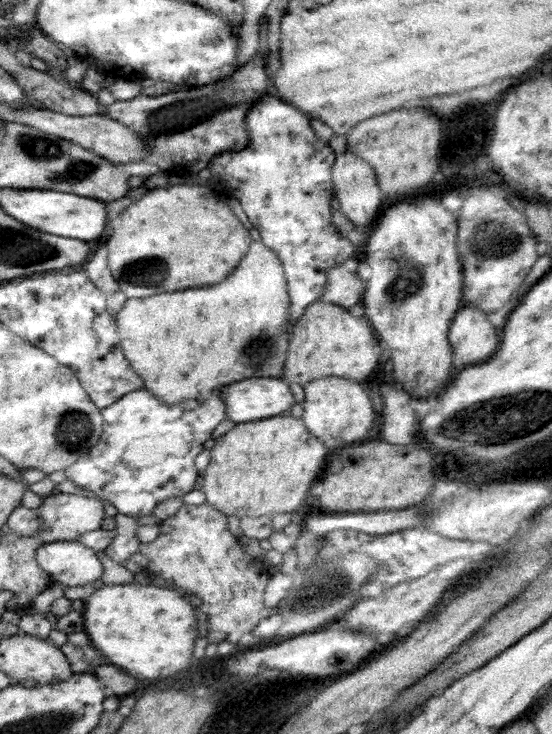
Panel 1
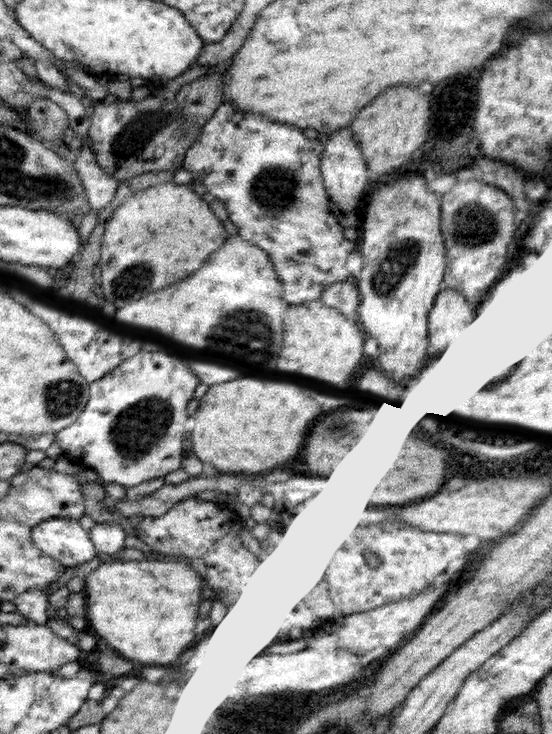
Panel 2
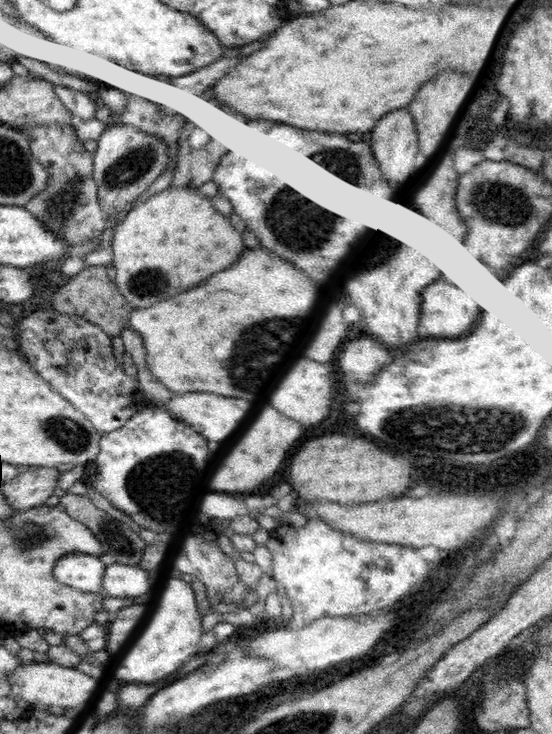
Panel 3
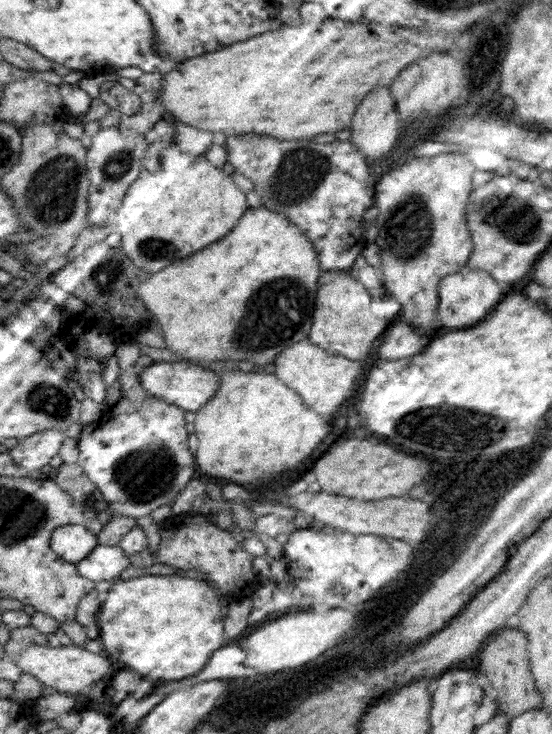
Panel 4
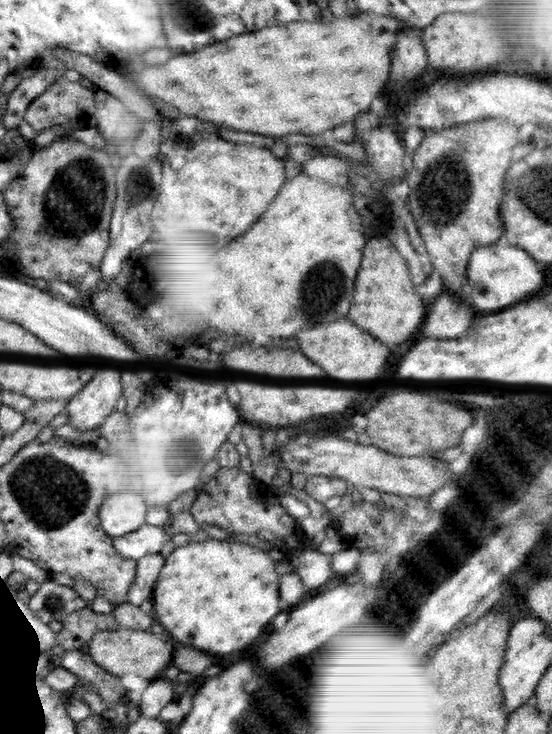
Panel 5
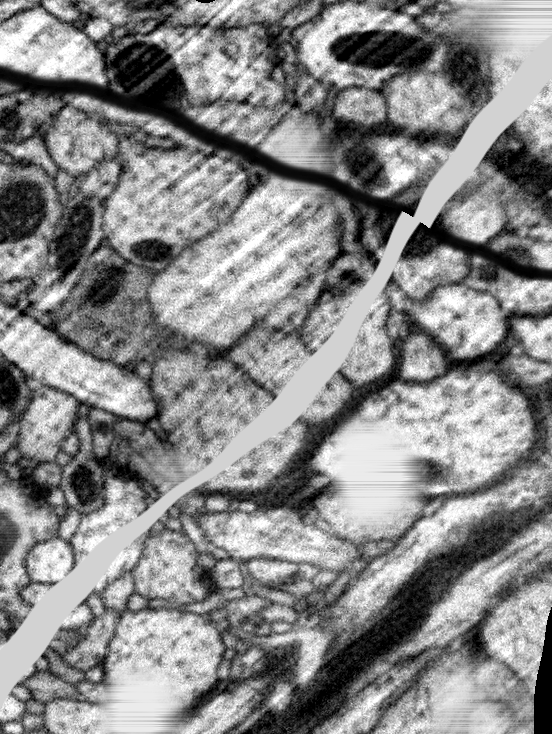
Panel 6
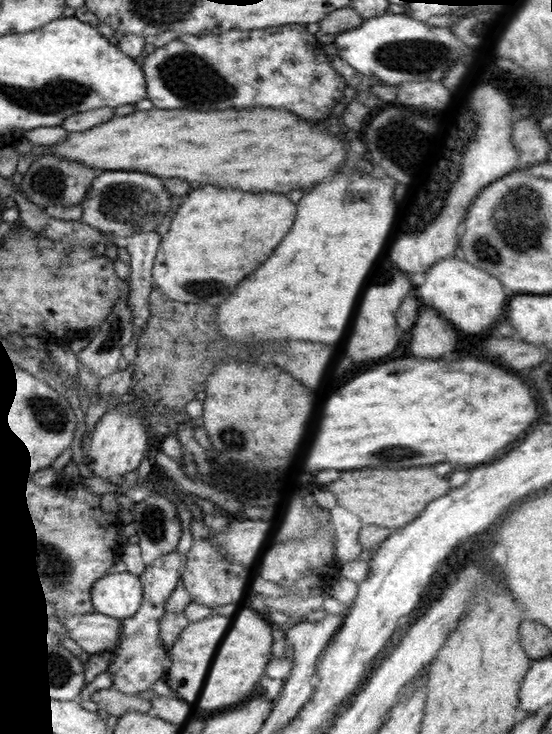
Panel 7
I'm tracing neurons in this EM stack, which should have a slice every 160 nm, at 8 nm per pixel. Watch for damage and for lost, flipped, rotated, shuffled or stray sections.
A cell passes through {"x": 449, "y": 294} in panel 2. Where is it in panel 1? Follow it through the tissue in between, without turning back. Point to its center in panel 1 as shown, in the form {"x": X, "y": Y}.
{"x": 472, "y": 333}

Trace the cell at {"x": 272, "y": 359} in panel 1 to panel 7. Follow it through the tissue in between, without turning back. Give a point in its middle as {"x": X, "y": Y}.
{"x": 317, "y": 287}

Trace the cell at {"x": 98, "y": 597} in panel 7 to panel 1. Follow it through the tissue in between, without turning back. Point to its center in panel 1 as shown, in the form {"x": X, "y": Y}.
{"x": 73, "y": 564}

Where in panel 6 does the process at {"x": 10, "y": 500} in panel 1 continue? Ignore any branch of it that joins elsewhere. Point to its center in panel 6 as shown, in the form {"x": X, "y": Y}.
{"x": 51, "y": 415}

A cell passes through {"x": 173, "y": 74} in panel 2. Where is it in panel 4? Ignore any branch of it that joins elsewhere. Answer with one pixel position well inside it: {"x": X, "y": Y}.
{"x": 93, "y": 31}

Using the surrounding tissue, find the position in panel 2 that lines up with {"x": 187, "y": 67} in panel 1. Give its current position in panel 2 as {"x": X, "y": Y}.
{"x": 171, "y": 66}

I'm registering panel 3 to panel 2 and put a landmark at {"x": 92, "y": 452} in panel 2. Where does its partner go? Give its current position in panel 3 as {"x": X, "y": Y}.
{"x": 116, "y": 497}

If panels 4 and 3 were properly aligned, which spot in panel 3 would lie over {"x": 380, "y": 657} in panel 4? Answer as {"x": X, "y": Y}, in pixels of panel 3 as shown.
{"x": 366, "y": 672}

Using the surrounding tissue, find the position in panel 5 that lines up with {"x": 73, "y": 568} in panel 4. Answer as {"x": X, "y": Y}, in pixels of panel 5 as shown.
{"x": 124, "y": 546}

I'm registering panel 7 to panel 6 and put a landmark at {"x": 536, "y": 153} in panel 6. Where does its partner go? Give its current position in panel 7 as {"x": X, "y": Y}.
{"x": 527, "y": 96}

